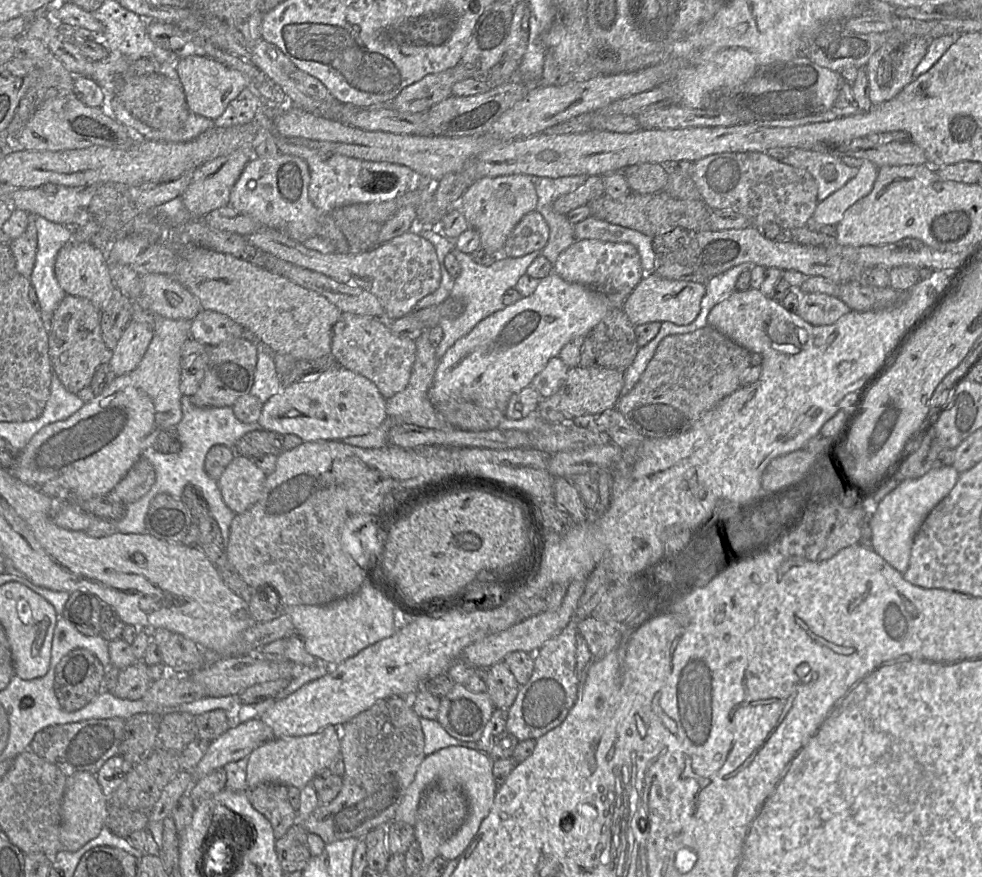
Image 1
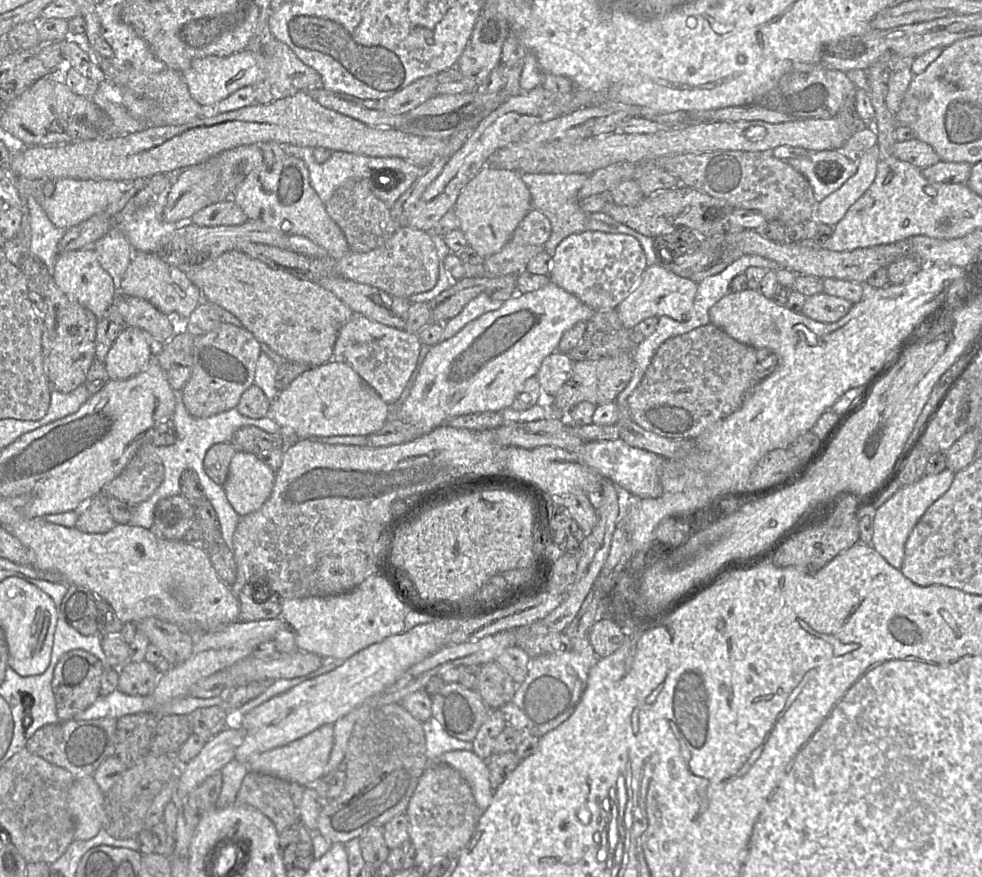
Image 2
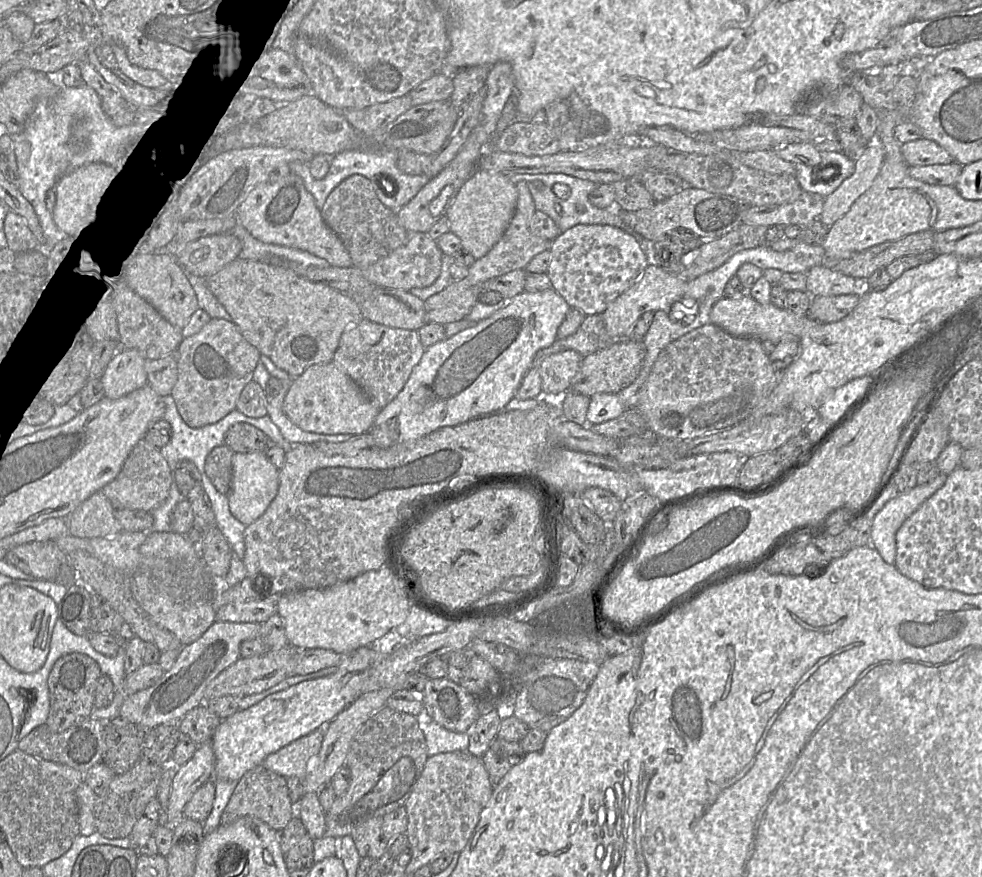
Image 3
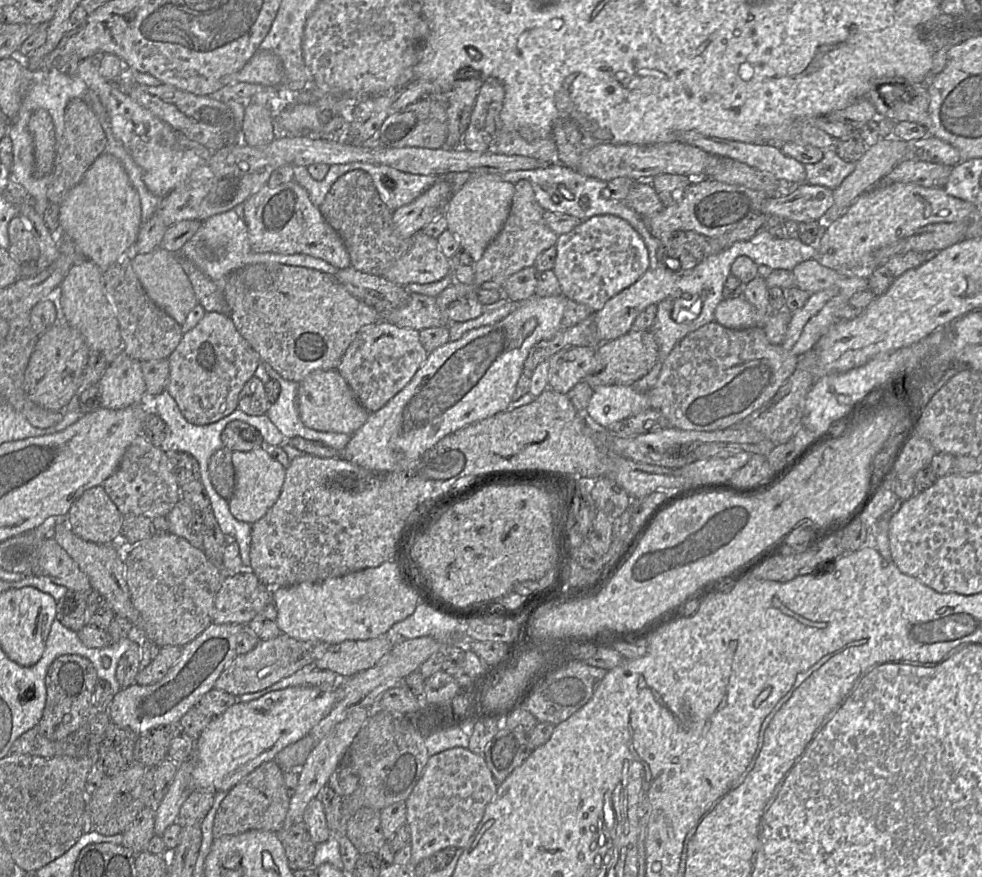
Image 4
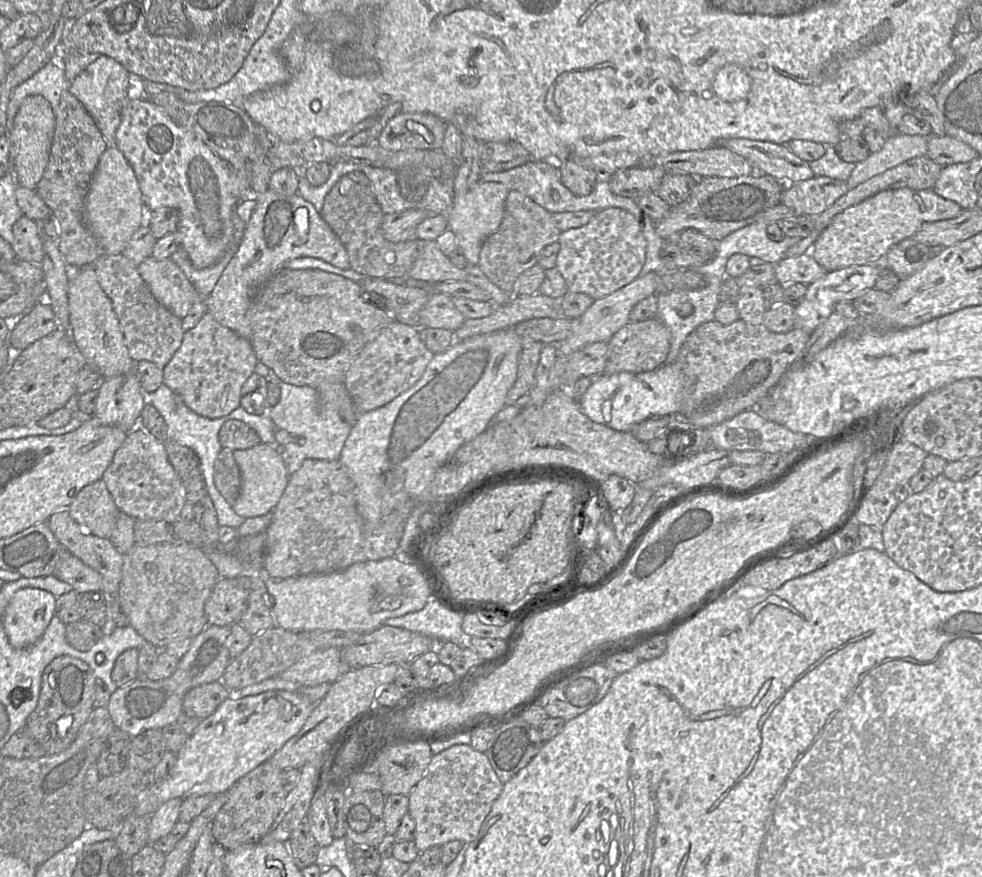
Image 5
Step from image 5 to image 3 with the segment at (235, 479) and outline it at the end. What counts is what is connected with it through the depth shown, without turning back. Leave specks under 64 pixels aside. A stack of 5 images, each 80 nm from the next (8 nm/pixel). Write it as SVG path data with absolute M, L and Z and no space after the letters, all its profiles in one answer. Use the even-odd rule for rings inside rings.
M226 445L215 447L205 461L205 473L215 486L224 495L229 493L232 480L233 451Z

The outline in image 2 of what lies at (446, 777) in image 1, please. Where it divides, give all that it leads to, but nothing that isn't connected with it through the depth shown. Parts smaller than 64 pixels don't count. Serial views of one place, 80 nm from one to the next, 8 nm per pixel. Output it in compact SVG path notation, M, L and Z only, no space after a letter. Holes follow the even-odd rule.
M453 750L442 754L430 763L446 764L458 771L470 785L480 813L487 810L494 789L490 783L489 767L486 760L477 756L473 751Z

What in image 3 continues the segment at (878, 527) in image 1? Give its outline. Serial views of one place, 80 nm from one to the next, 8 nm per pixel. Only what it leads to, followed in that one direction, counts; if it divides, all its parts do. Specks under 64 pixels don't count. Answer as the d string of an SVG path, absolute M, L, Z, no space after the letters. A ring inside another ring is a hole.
M940 473L929 483L916 485L906 493L900 493L885 504L872 521L870 545L883 560L894 565L896 559L896 533L923 502L938 491L946 482L947 475Z

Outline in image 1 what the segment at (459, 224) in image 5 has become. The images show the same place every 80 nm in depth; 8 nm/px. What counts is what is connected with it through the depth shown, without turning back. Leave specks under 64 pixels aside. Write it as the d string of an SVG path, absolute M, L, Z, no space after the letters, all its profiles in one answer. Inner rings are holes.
M523 174L484 177L474 181L462 194L455 207L464 214L469 227L480 235L481 247L500 254L505 242L524 215L537 207L537 193L532 177Z

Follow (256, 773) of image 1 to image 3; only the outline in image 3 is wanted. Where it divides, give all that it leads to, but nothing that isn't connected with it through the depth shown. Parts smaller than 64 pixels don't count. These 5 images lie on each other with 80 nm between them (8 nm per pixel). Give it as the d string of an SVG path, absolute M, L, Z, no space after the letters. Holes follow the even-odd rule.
M314 731L268 755L261 765L285 778L302 780L307 772L307 763L319 752L323 738L323 734Z

